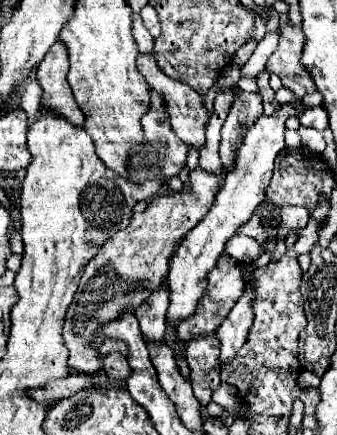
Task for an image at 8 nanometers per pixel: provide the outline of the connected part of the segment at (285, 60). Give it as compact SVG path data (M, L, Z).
M281 24L279 46L267 62L267 70L281 76L283 86L293 90L299 98L315 92L313 80L309 78L309 72L301 64L303 40L305 36L301 30L295 30L289 24Z

